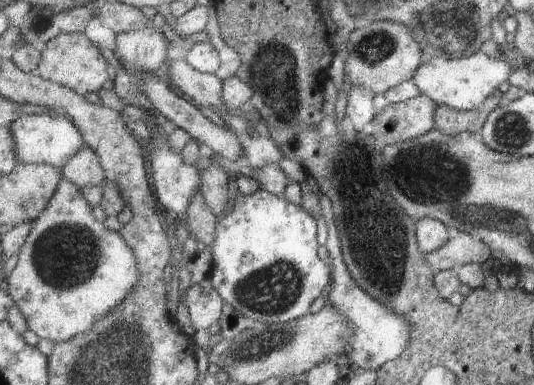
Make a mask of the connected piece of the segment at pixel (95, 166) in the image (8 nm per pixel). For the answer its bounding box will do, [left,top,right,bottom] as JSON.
[61,145,107,189]

